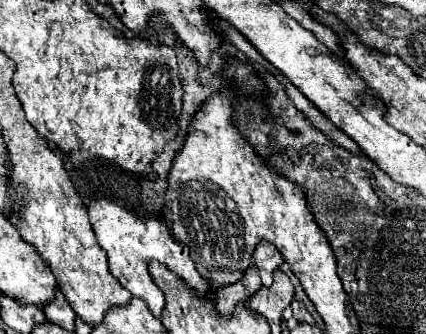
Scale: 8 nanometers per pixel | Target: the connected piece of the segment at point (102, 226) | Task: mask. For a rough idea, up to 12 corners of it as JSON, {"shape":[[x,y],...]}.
{"shape":[[113,201],[89,217],[109,273],[161,317],[159,261],[203,299],[211,285],[169,227]]}

